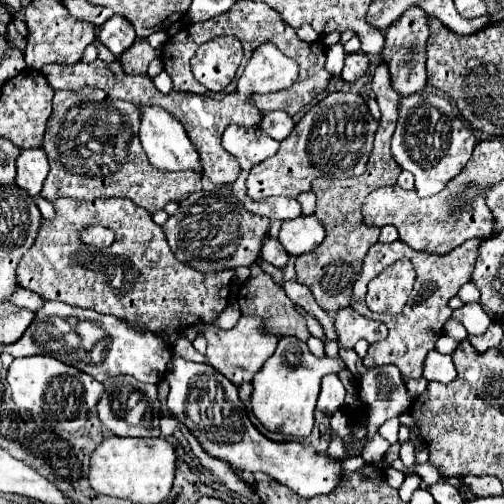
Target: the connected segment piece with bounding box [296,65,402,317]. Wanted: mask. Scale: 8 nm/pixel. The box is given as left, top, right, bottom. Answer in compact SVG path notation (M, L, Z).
M380 65L372 77L372 91L376 95L376 101L380 105L382 117L378 121L378 131L376 131L376 139L374 139L374 151L368 159L368 171L360 177L354 179L314 179L312 183L312 191L316 193L316 217L324 223L326 227L326 237L324 241L310 253L304 253L296 259L296 281L306 285L316 303L328 311L332 317L336 315L338 309L348 307L350 305L350 295L352 295L352 285L354 279L358 279L360 271L362 271L362 259L366 257L366 251L378 241L378 227L368 227L362 223L362 213L360 207L364 203L364 197L368 193L372 193L378 187L384 185L396 185L398 175L402 173L400 165L394 161L392 153L390 153L390 139L398 121L398 99L400 95L392 89L390 85L390 75L388 75L388 67Z

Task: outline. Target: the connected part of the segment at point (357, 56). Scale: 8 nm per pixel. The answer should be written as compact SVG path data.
M354 53L354 55L346 55L344 61L344 69L342 69L342 79L346 83L354 83L356 79L360 79L368 69L368 57L362 53Z

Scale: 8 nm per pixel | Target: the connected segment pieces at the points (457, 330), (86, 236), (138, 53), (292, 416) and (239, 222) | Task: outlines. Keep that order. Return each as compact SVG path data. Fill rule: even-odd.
M448 319L448 321L446 321L446 325L444 325L444 333L446 333L448 337L456 339L456 341L462 341L462 339L468 335L466 329L462 327L462 323L456 323L456 319Z
M84 229L80 233L80 241L94 247L110 247L110 243L114 241L114 233L110 229Z
M136 39L120 57L122 69L126 73L134 73L134 75L146 75L148 65L152 59L156 59L158 53L154 47L150 47L150 43L146 39Z
M282 337L276 353L252 379L252 413L268 431L292 437L308 437L314 425L314 405L320 391L320 379L326 373L338 375L344 369L346 363L342 363L340 357L316 357L304 341L296 337Z
M218 185L182 199L178 211L162 225L162 229L178 261L202 273L216 273L222 269L252 265L260 257L270 219L248 213L242 203L230 195L228 185Z

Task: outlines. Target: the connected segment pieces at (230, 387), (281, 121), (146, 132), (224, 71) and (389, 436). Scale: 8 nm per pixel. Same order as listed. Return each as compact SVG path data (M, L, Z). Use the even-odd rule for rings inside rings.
M172 353L170 367L166 371L166 381L170 385L168 409L176 419L180 419L190 433L202 443L204 451L234 465L240 471L254 473L262 471L274 481L290 487L300 497L326 495L342 483L344 469L340 459L316 453L312 447L304 447L298 441L274 443L266 439L248 419L242 401L238 399L238 389L224 375L220 375L208 363L192 363Z
M272 111L272 113L264 113L264 119L262 119L262 125L260 129L264 133L268 133L272 139L276 141L282 141L290 135L290 131L294 129L294 121L288 113L282 113L282 111Z
M140 105L140 141L142 147L148 155L148 161L158 167L158 169L168 169L168 171L178 171L178 169L196 169L202 171L200 161L198 161L198 153L192 145L192 141L188 139L182 123L178 119L174 119L172 115L168 115L162 107L154 107L154 105Z
M216 37L202 44L192 57L192 73L204 87L208 87L208 91L220 93L234 79L240 61L242 61L240 41L234 37Z
M398 417L388 419L382 427L380 427L380 435L388 441L388 443L396 443L398 441L398 429L400 429L400 421Z

